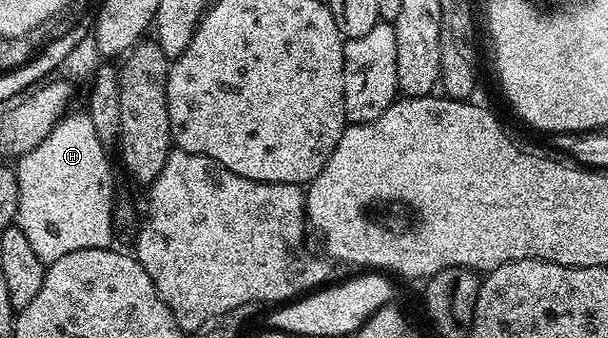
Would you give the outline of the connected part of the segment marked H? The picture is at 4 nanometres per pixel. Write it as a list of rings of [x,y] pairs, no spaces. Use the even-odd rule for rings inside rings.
[[[84,110],[73,112],[62,117],[48,138],[16,160],[20,186],[16,225],[44,262],[64,258],[72,250],[108,248],[115,243],[112,211],[116,195],[106,158],[108,150],[100,142],[89,114]]]

